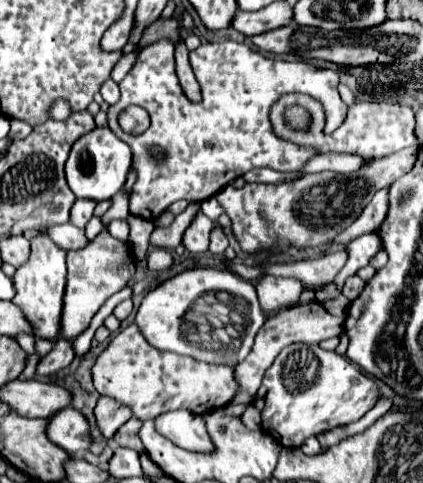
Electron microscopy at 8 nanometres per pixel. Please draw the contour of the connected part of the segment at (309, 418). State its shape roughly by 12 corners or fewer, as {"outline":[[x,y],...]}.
{"outline":[[287,345],[261,427],[283,447],[361,419],[381,397],[343,355]]}

